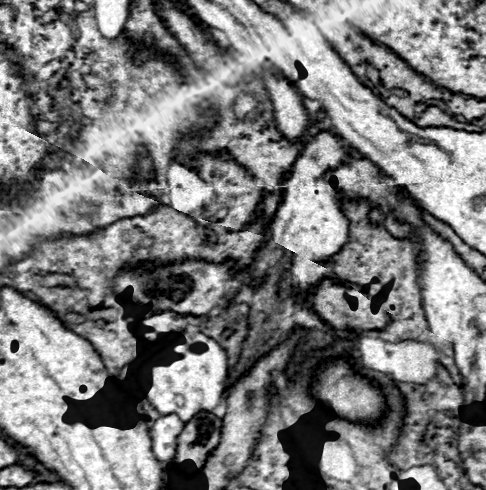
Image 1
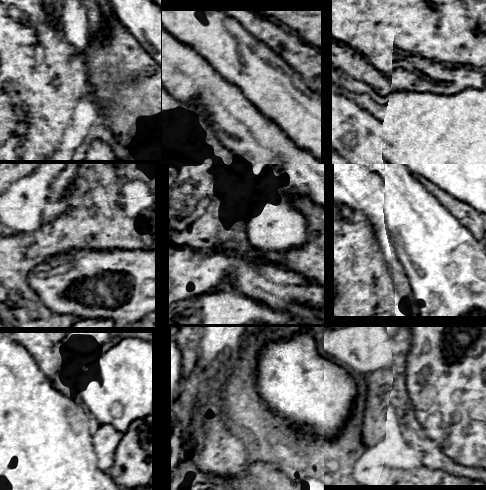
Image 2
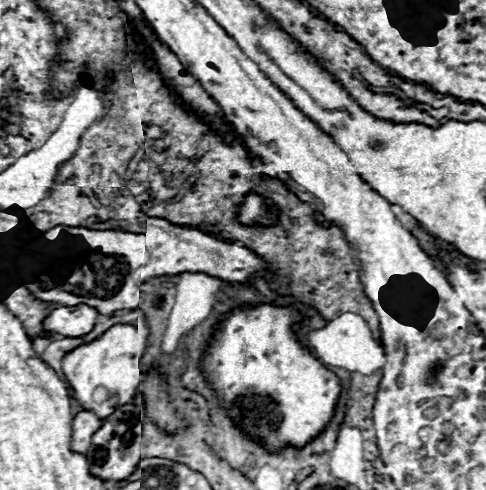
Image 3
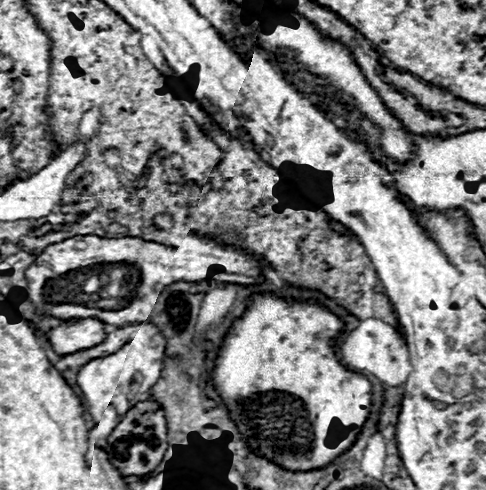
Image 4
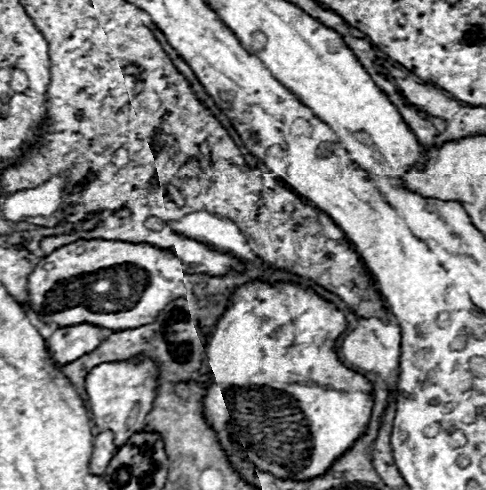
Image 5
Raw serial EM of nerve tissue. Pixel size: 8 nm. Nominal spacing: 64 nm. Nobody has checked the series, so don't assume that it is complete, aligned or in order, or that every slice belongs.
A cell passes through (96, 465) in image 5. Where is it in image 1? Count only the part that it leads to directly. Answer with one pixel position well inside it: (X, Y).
(165, 431)

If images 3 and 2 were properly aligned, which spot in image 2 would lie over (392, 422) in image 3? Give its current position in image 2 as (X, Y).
(425, 390)

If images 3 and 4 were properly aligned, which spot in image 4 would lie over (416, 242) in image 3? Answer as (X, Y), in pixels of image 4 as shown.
(437, 247)

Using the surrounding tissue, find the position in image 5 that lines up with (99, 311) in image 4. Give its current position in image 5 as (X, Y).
(106, 314)

